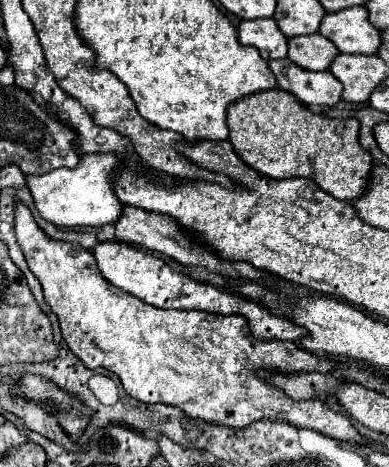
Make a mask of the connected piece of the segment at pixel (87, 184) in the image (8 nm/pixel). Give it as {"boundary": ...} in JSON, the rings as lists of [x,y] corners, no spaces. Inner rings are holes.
{"boundary":[[[93,153],[93,155],[81,157],[75,169],[61,167],[45,175],[27,175],[27,187],[33,195],[39,215],[45,221],[57,227],[77,227],[77,225],[99,227],[99,225],[115,223],[123,209],[123,203],[113,193],[111,171],[115,171],[117,167],[119,167],[119,161],[115,155]]]}

